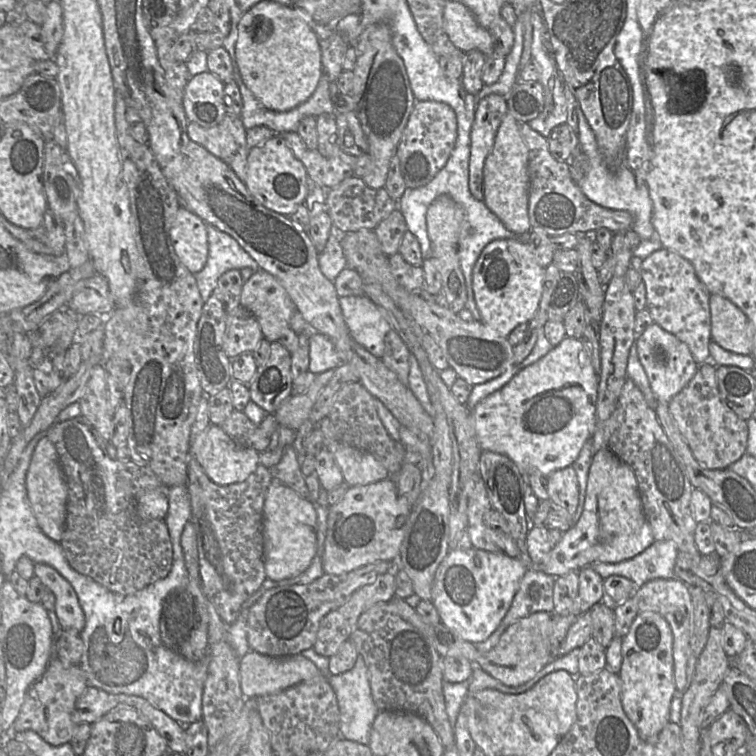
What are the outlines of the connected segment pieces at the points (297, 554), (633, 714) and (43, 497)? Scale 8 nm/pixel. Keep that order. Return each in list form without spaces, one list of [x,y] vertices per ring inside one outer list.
[[[273,478],[263,507],[264,563],[267,578],[281,581],[299,576],[311,565],[317,552],[316,505]]]
[[[639,612],[630,630],[622,638],[622,665],[618,674],[621,685],[621,702],[624,712],[631,720],[642,740],[656,742],[661,730],[670,722],[671,702],[676,694],[673,678],[673,634],[670,625],[656,612]]]
[[[44,437],[37,443],[26,474],[26,492],[33,515],[42,533],[60,543],[65,529],[67,487],[54,444]]]

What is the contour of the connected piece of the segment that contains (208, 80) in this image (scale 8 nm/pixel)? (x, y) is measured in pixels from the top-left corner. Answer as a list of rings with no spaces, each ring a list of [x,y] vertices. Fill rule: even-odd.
[[[211,72],[191,76],[184,88],[182,105],[189,122],[206,128],[220,124],[228,113],[224,83]]]

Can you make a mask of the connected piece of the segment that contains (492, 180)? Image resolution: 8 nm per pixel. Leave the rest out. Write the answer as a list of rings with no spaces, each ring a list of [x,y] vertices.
[[[508,112],[497,130],[494,146],[483,169],[484,202],[509,231],[522,234],[532,229],[528,214],[529,153],[518,127],[518,121]]]

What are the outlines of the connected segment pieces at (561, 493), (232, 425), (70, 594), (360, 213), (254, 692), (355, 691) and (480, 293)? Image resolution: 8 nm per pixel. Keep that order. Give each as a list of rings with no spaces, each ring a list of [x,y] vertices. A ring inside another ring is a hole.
[[[573,466],[556,470],[546,477],[549,500],[573,516],[579,503],[579,484]]]
[[[234,410],[220,426],[240,445],[260,453],[268,449],[270,437],[279,424],[275,413],[267,413],[263,421],[255,425],[243,412]]]
[[[34,564],[34,577],[54,594],[54,612],[62,629],[82,631],[85,615],[72,586],[53,567],[46,564]]]
[[[356,175],[328,189],[326,204],[334,229],[343,234],[361,229],[374,230],[383,219],[397,209],[397,203],[385,188],[371,188]]]
[[[250,650],[239,660],[241,689],[246,698],[257,699],[325,675],[302,654],[272,657]]]
[[[358,655],[354,667],[349,671],[336,675],[331,674],[327,679],[335,691],[338,701],[341,737],[369,745],[372,725],[379,709],[372,697],[369,671],[363,656]]]
[[[496,239],[481,252],[472,274],[472,284],[482,322],[508,338],[512,330],[536,314],[543,293],[545,268],[537,261],[533,244],[515,239]]]

